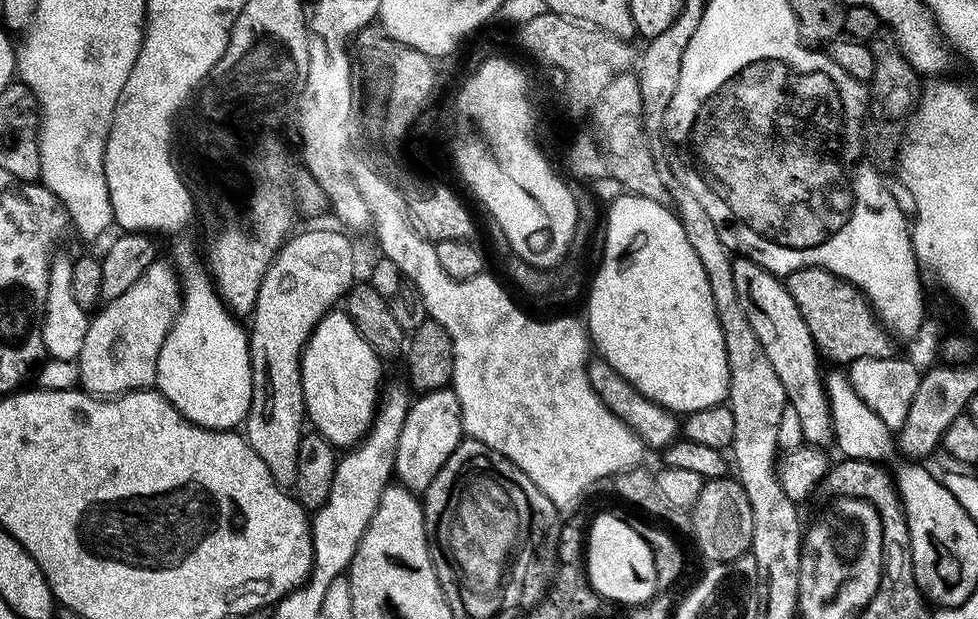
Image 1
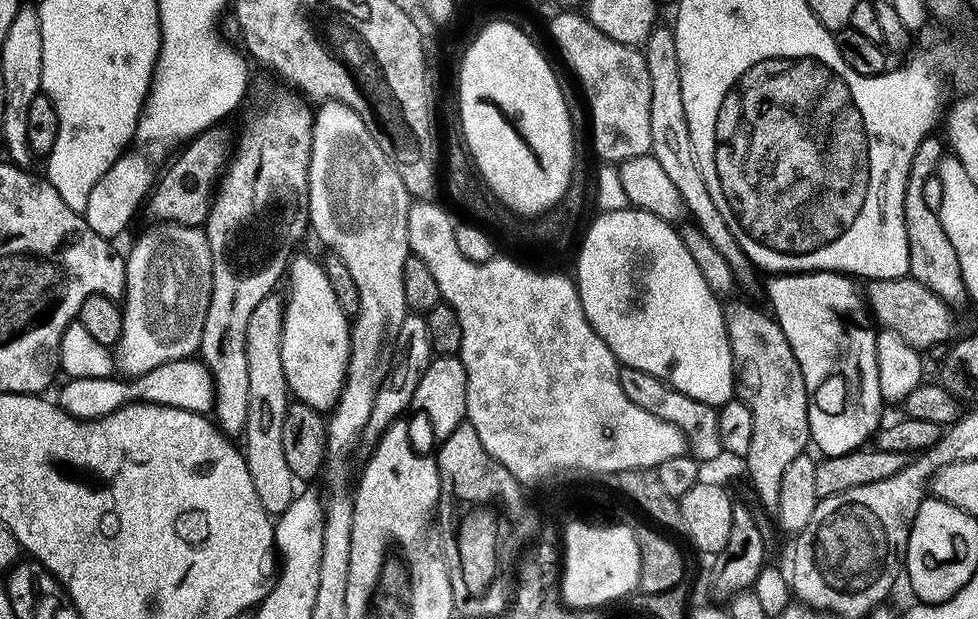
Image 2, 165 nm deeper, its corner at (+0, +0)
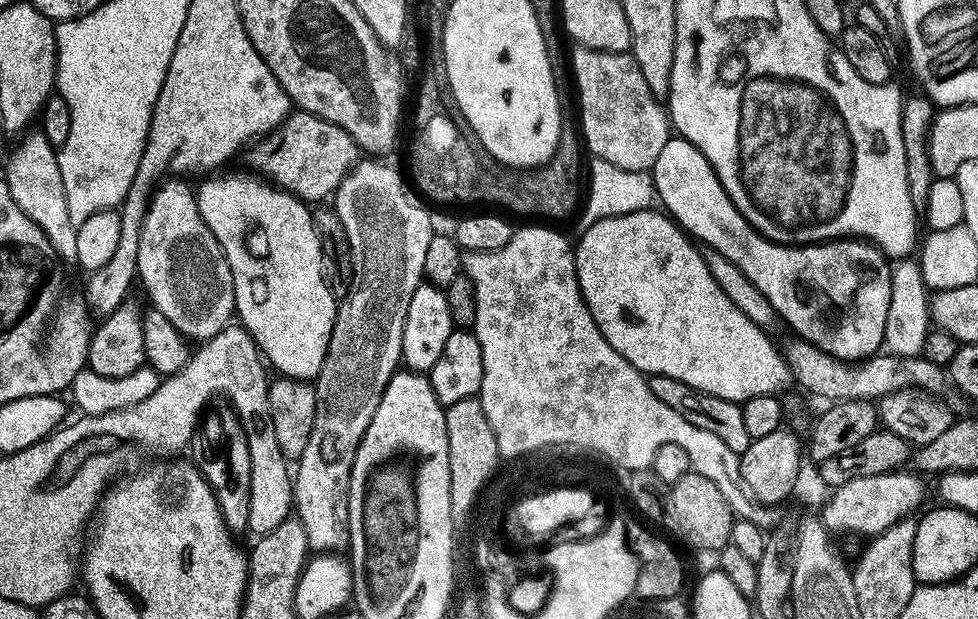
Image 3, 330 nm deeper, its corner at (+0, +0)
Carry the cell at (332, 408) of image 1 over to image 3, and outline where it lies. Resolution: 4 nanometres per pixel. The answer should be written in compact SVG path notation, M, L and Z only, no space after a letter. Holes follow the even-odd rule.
M220 174L220 184L207 184L205 179L199 181L199 185L204 188L204 192L195 189L196 201L198 202L198 210L202 214L202 218L206 222L206 226L210 226L210 230L214 234L214 238L218 242L218 246L224 251L226 262L230 266L230 274L234 284L234 302L236 303L236 316L240 327L244 328L254 338L254 342L260 348L260 354L265 361L273 369L277 368L279 375L284 378L294 380L315 381L318 373L322 370L322 362L326 358L326 350L330 346L330 334L334 330L334 322L336 321L336 310L338 307L337 297L332 295L332 291L328 288L328 283L324 280L324 267L322 266L322 250L318 246L318 234L314 230L314 222L312 221L312 212L309 205L305 201L299 200L297 196L291 196L283 188L277 188L276 185L264 178L257 178L251 175L249 180L226 180Z

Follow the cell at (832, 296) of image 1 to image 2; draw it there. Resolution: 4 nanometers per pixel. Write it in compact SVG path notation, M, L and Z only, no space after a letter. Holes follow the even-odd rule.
M906 275L889 280L869 280L866 287L866 303L871 319L875 323L877 320L881 329L898 333L912 348L928 350L935 344L948 344L953 339L952 331L956 328L956 320L952 317L953 305L922 282Z

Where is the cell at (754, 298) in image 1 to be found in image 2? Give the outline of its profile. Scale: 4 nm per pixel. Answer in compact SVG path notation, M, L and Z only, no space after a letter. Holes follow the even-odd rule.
M663 24L657 25L644 45L644 55L652 88L650 153L660 162L662 169L678 188L687 213L690 216L692 214L697 226L700 227L697 228L699 235L710 238L714 250L718 250L718 254L722 254L722 258L726 258L726 262L730 262L736 279L741 285L752 284L756 280L755 274L757 275L757 273L747 254L742 250L742 246L734 238L730 226L726 226L726 218L722 218L722 210L718 210L718 207L714 206L714 199L710 198L710 192L707 190L706 179L695 160L686 112L684 112L684 102L682 102L681 70L675 31L671 27L664 27Z

